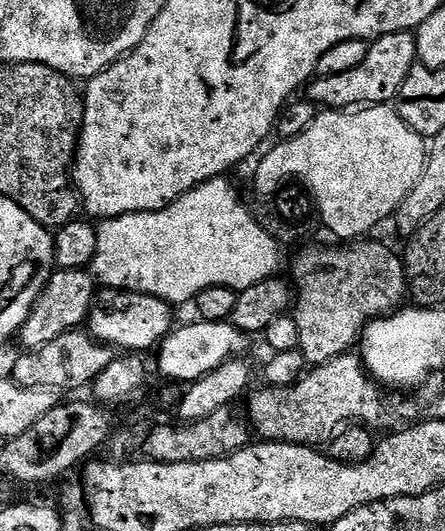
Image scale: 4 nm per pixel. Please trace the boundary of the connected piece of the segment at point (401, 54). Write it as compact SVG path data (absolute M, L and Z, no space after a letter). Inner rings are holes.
M412 31L384 35L368 48L366 61L347 73L334 73L313 78L307 84L306 98L320 109L359 109L369 105L388 105L399 96L402 85L416 66L416 36Z

